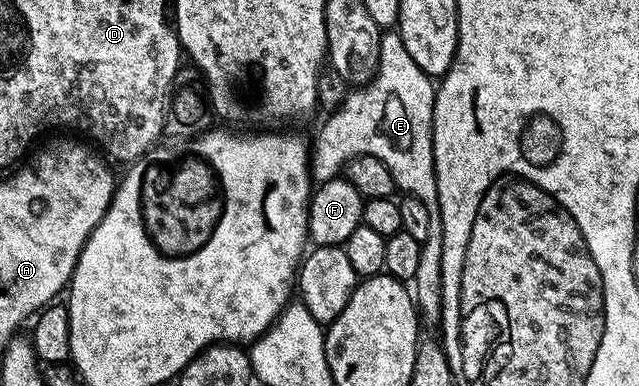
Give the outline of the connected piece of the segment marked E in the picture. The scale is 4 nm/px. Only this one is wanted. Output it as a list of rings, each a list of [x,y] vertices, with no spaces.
[[[397,31],[383,32],[377,75],[367,85],[351,88],[339,109],[325,118],[318,138],[312,141],[310,175],[318,183],[330,181],[345,170],[353,157],[372,155],[392,171],[394,184],[403,194],[420,199],[428,207],[428,239],[422,242],[412,296],[421,320],[437,326],[442,320],[440,255],[444,243],[432,147],[435,92],[435,82],[416,67],[412,55],[408,55],[408,47],[404,47],[404,39],[400,39]]]

